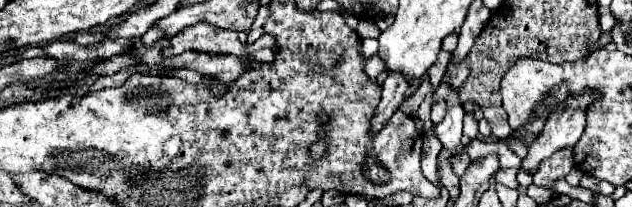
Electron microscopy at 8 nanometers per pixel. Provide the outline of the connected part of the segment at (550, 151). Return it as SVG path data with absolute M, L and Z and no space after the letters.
M587 92L579 98L569 98L563 112L547 118L543 132L529 144L527 156L521 160L523 172L531 174L531 170L537 170L545 158L553 156L557 150L573 146L573 142L581 138L585 128L585 108L593 98L599 98L599 94Z

